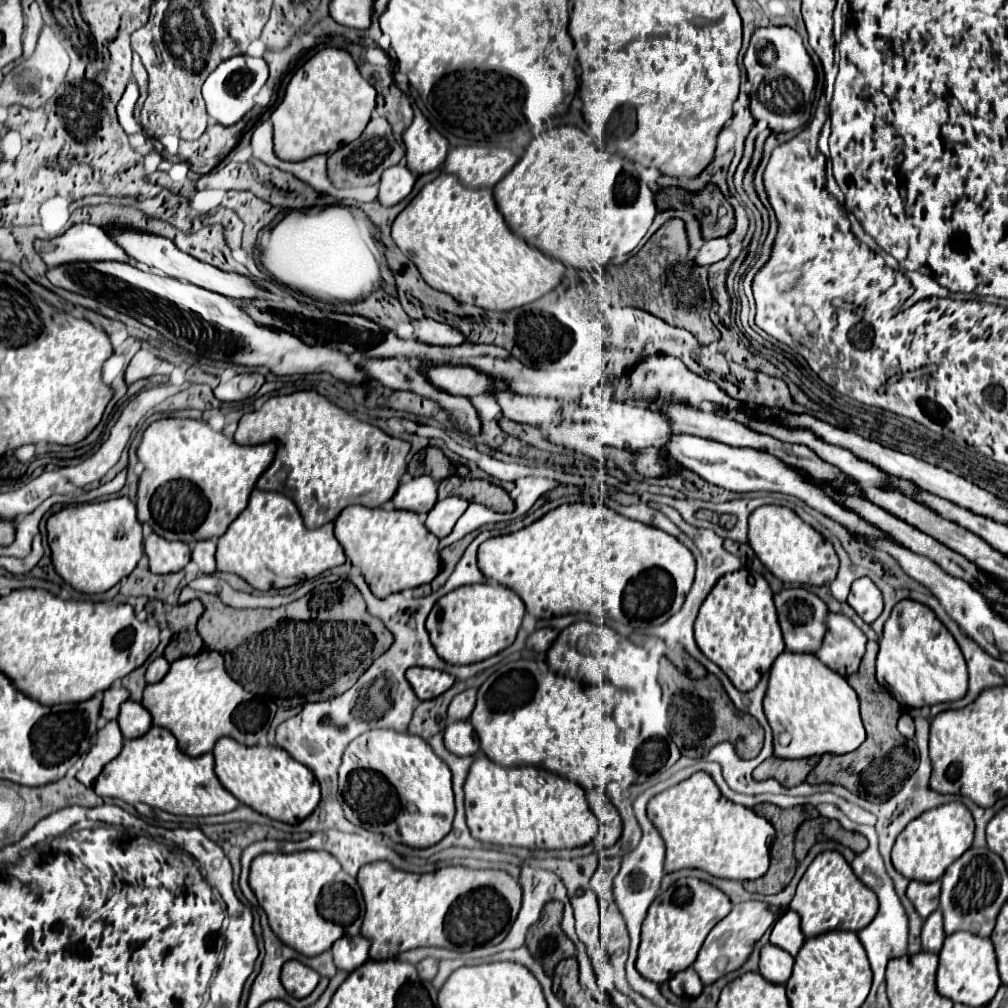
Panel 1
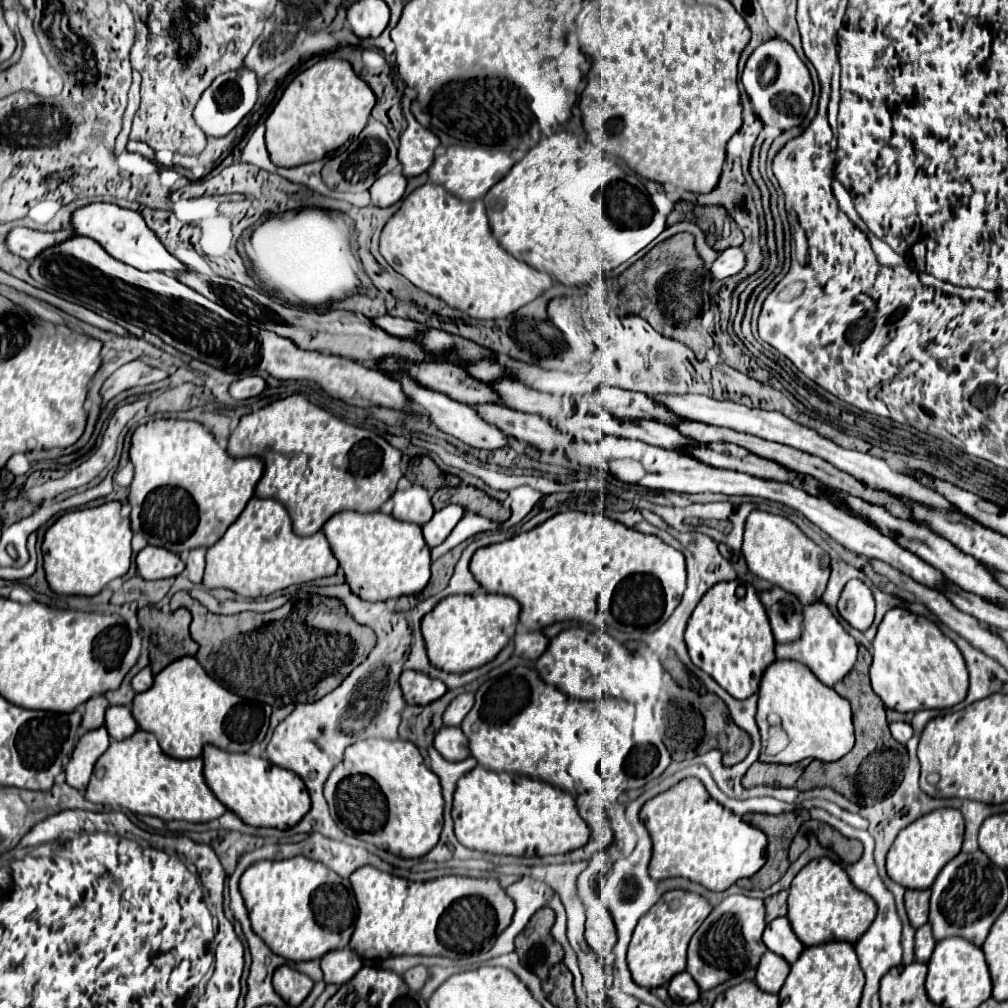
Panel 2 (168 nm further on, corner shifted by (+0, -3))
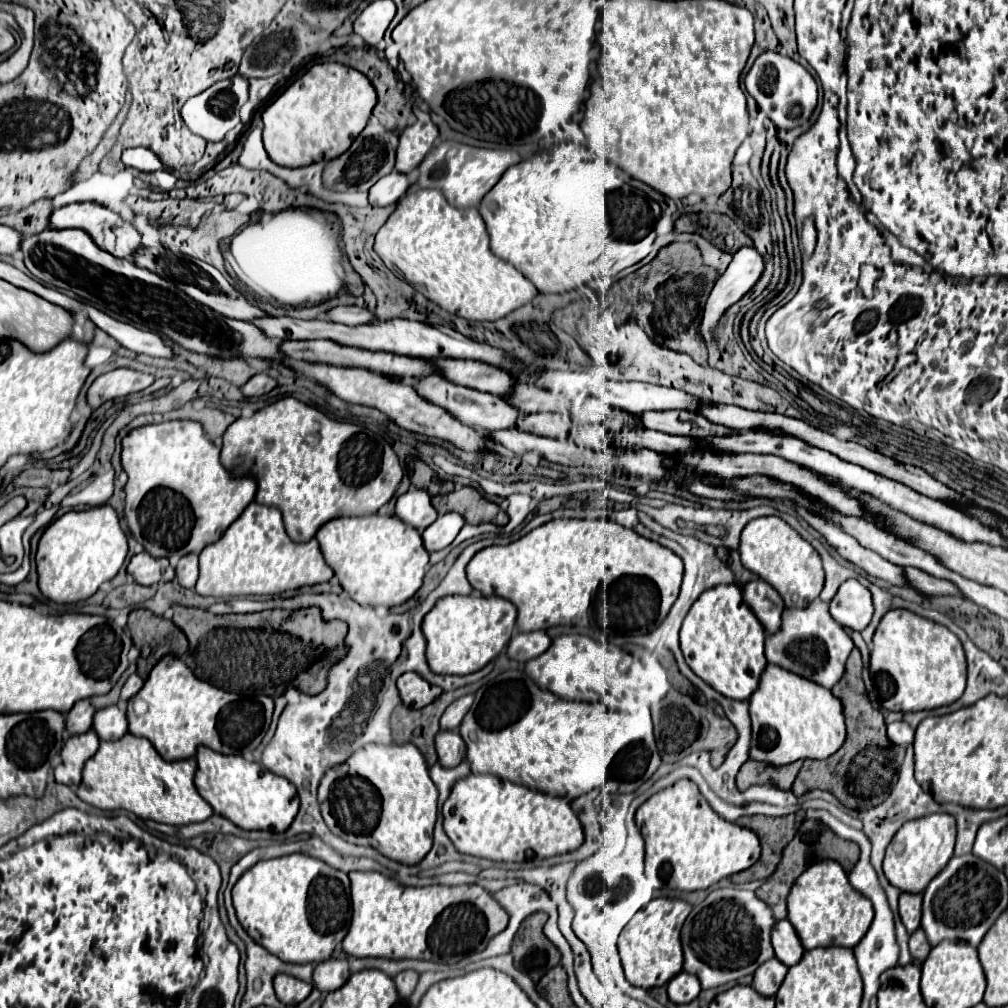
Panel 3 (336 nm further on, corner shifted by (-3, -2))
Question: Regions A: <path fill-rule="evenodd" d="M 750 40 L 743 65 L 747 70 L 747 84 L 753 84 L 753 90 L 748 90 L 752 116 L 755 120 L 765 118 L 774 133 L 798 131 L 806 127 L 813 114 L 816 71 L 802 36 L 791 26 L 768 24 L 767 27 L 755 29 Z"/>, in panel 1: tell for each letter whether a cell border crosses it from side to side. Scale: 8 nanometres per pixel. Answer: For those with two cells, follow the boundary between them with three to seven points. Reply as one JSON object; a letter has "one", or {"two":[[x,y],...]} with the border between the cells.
{"A":"one"}

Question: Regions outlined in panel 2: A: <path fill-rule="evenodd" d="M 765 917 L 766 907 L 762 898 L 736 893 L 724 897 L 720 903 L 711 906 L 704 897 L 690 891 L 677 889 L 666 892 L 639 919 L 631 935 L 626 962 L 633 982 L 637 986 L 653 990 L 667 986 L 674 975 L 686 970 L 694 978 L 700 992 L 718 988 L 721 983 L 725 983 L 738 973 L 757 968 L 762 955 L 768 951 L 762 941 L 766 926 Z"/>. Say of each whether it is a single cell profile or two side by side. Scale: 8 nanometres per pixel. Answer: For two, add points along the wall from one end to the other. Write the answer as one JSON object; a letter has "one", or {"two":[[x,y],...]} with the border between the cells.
{"A":{"two":[[712,906],[688,941],[685,958],[686,969]]}}

